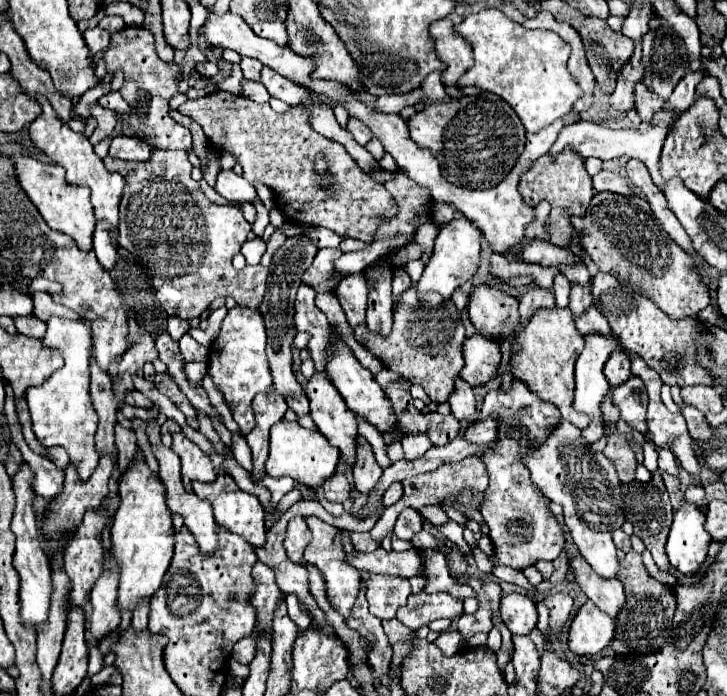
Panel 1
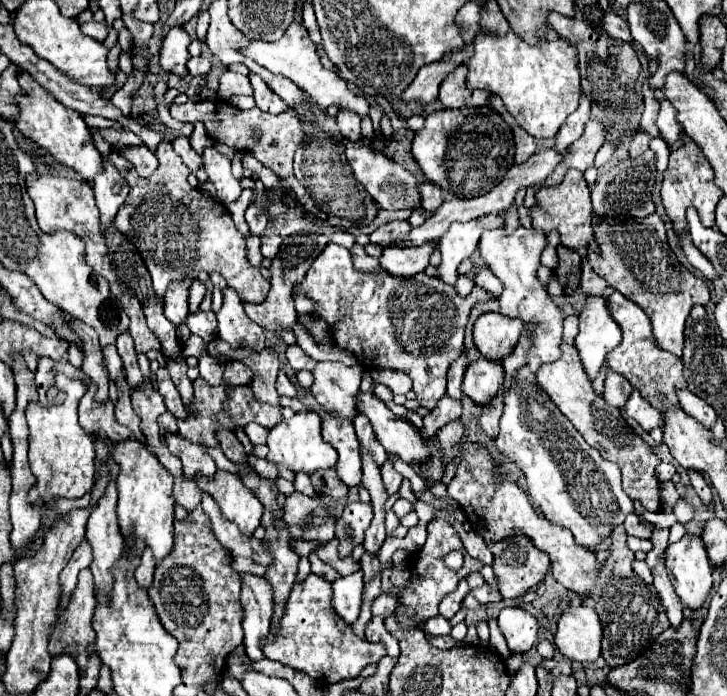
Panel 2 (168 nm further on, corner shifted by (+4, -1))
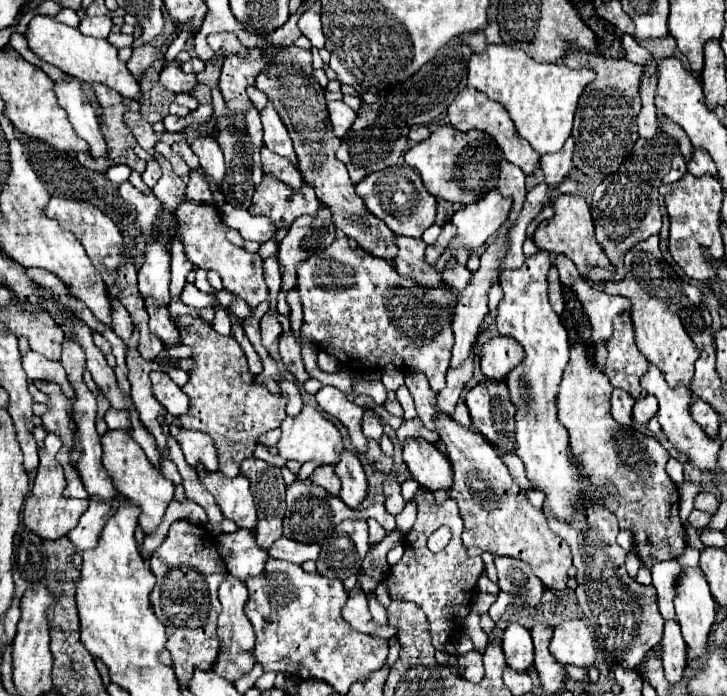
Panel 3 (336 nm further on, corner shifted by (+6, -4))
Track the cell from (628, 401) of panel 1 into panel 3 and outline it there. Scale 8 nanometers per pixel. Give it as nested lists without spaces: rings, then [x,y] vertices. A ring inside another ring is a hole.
[[[646,396],[642,400],[638,400],[634,404],[634,422],[636,424],[648,424],[648,420],[652,420],[656,416],[656,410],[658,410],[658,402],[654,396]]]

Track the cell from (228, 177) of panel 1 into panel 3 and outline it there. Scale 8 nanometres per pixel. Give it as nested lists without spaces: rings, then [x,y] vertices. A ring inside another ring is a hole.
[[[198,136],[190,142],[190,148],[200,158],[200,166],[206,170],[206,174],[210,174],[216,182],[222,182],[226,166],[218,142],[212,136]]]

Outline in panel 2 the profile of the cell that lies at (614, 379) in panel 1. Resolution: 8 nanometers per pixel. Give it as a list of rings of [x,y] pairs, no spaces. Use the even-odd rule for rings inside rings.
[[[608,369],[604,381],[604,401],[612,407],[624,407],[624,401],[628,399],[630,393],[632,393],[632,385],[628,383],[628,379]]]

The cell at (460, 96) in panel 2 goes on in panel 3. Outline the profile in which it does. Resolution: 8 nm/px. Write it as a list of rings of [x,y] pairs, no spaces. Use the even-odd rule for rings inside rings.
[[[466,88],[466,90],[462,90],[462,92],[456,96],[456,100],[448,106],[448,118],[450,118],[450,124],[452,124],[454,128],[458,128],[458,130],[464,130],[464,132],[482,130],[482,132],[490,134],[490,136],[496,140],[498,148],[504,152],[504,156],[506,156],[508,162],[512,162],[512,164],[516,164],[518,168],[522,168],[526,176],[534,174],[534,170],[536,170],[536,166],[538,166],[538,162],[540,162],[540,156],[536,154],[536,150],[534,150],[524,138],[518,136],[518,132],[516,132],[516,128],[514,128],[514,122],[512,122],[512,118],[508,116],[506,108],[502,108],[502,104],[488,100],[482,92],[474,90],[474,88]]]

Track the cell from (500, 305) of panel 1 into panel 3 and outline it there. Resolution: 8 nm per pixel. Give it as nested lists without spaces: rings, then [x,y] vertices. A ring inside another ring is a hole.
[[[496,336],[482,346],[482,354],[480,354],[482,374],[490,380],[506,380],[510,370],[518,366],[522,358],[524,358],[524,350],[522,346],[518,346],[518,342],[506,336]]]

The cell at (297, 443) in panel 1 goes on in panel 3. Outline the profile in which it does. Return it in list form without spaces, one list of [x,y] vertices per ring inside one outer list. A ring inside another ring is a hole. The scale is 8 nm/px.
[[[306,404],[298,416],[294,416],[294,418],[286,416],[284,422],[280,424],[280,428],[282,428],[282,438],[276,448],[278,448],[278,454],[286,460],[298,460],[298,462],[318,460],[322,464],[336,464],[344,450],[340,430],[310,404]]]

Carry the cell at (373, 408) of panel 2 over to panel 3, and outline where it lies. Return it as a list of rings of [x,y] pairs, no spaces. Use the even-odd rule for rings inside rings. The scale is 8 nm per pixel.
[[[408,440],[402,450],[412,478],[430,492],[448,492],[454,482],[450,460],[426,440]]]

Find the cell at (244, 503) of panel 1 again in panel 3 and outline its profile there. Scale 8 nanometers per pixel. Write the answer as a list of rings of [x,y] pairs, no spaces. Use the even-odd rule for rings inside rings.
[[[196,466],[196,472],[202,484],[212,492],[222,514],[234,520],[238,528],[254,530],[254,526],[258,524],[258,518],[256,518],[254,498],[250,494],[248,478],[244,478],[242,474],[236,478],[228,478],[220,470],[208,472],[208,470],[202,470],[202,466]]]

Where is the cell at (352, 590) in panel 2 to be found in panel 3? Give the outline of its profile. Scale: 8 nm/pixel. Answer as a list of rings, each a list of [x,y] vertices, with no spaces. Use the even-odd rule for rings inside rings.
[[[362,590],[348,596],[348,602],[346,602],[344,610],[342,610],[342,616],[346,618],[346,622],[352,628],[356,628],[356,630],[360,630],[364,634],[370,634],[374,638],[386,638],[388,640],[388,638],[396,636],[394,626],[388,626],[388,624],[378,626],[378,624],[372,622],[370,610],[368,610],[368,598],[366,598],[366,594]]]

